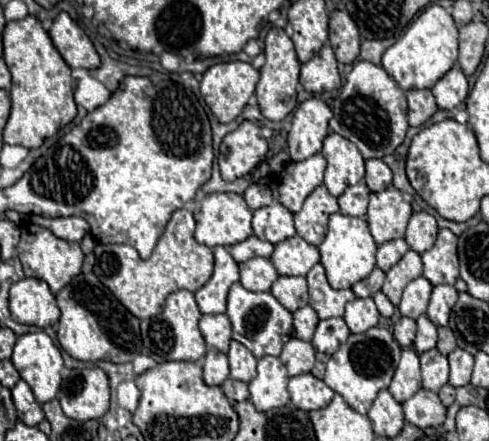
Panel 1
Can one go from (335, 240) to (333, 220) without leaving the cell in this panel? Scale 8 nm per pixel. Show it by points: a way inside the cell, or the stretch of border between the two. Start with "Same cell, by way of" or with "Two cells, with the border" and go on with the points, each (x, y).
Same cell, by way of (338, 237)

